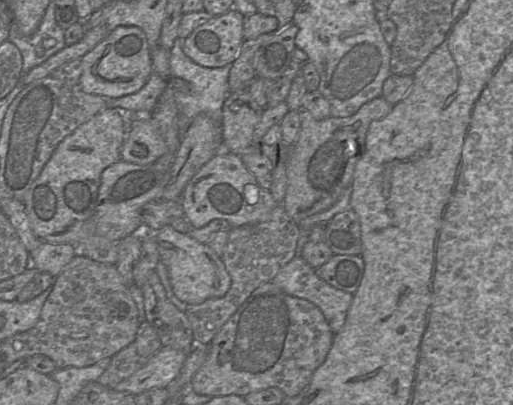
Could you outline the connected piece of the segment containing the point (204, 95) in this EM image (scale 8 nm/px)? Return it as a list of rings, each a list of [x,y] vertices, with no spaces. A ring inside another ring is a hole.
[[[178,37],[170,51],[171,77],[181,78],[191,85],[191,90],[187,93],[181,91],[174,92],[174,101],[178,109],[177,125],[181,134],[188,128],[193,118],[200,114],[208,116],[220,125],[223,104],[230,93],[228,77],[231,68],[231,65],[208,68],[195,63],[184,53],[183,41],[184,39]]]

